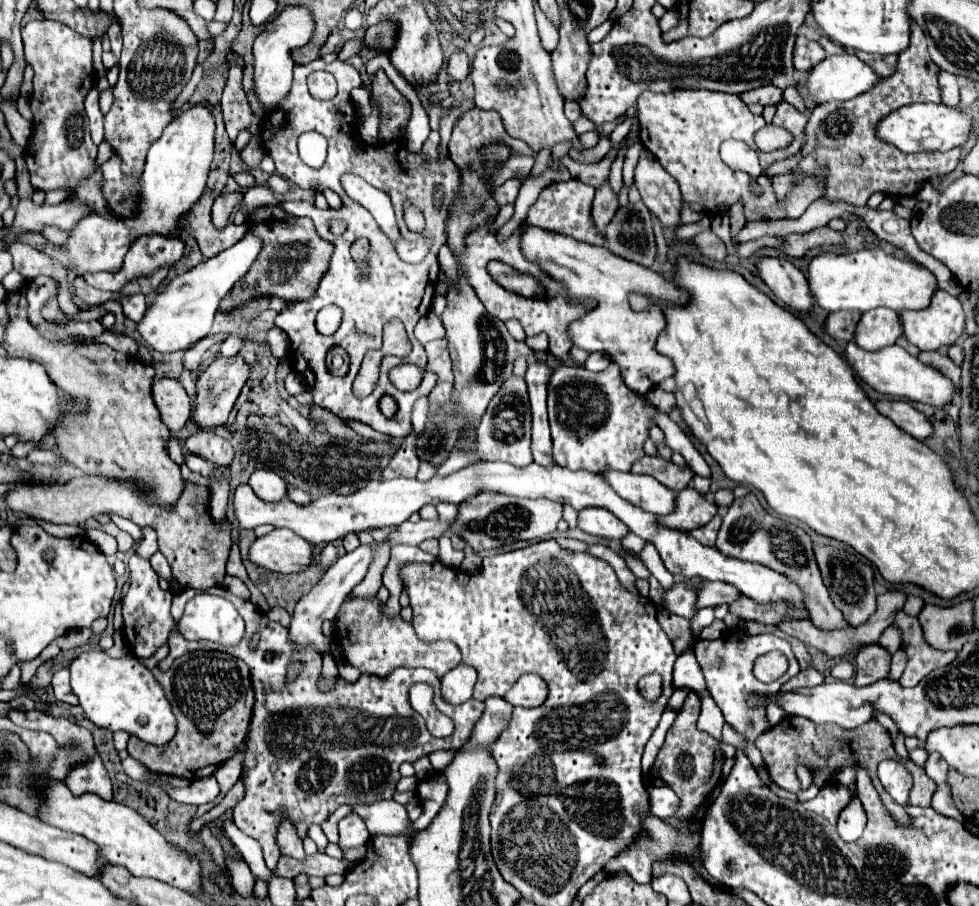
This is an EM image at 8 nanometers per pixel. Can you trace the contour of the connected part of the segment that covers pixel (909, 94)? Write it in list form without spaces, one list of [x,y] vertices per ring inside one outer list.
[[[911,22],[911,46],[899,54],[897,72],[889,78],[881,78],[869,92],[847,100],[847,102],[825,102],[819,104],[807,122],[807,144],[801,154],[789,160],[777,162],[769,168],[769,174],[779,176],[775,180],[777,196],[785,196],[793,186],[793,176],[813,174],[821,168],[829,170],[827,192],[831,200],[845,200],[847,204],[865,206],[871,194],[883,192],[887,196],[915,196],[921,186],[935,176],[953,172],[959,164],[959,148],[949,152],[925,152],[925,154],[903,154],[901,150],[885,144],[877,136],[877,124],[893,110],[914,103],[941,103],[941,90],[937,82],[937,64],[929,60],[925,32]]]

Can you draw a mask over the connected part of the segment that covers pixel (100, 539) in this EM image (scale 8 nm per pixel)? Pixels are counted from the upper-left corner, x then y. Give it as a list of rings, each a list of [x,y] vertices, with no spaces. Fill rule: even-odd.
[[[85,528],[85,534],[89,540],[93,540],[93,544],[105,554],[105,556],[115,556],[118,551],[116,540],[101,530],[93,530],[93,528]]]

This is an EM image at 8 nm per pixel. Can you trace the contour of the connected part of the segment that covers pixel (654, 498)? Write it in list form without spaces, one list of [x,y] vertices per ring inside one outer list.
[[[603,472],[603,478],[611,484],[611,488],[631,504],[653,512],[657,516],[671,514],[675,510],[675,492],[659,484],[653,476],[631,474],[631,472]]]

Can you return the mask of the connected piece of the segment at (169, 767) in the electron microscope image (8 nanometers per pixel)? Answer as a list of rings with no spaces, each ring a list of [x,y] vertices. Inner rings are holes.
[[[197,650],[175,660],[173,668],[161,672],[157,662],[141,660],[157,682],[163,686],[173,714],[177,718],[177,734],[165,746],[145,744],[137,736],[129,738],[127,752],[155,774],[179,776],[185,780],[199,780],[211,776],[219,764],[237,754],[251,720],[253,710],[253,686],[249,680],[249,668],[231,654]],[[153,666],[153,668],[151,668]]]

